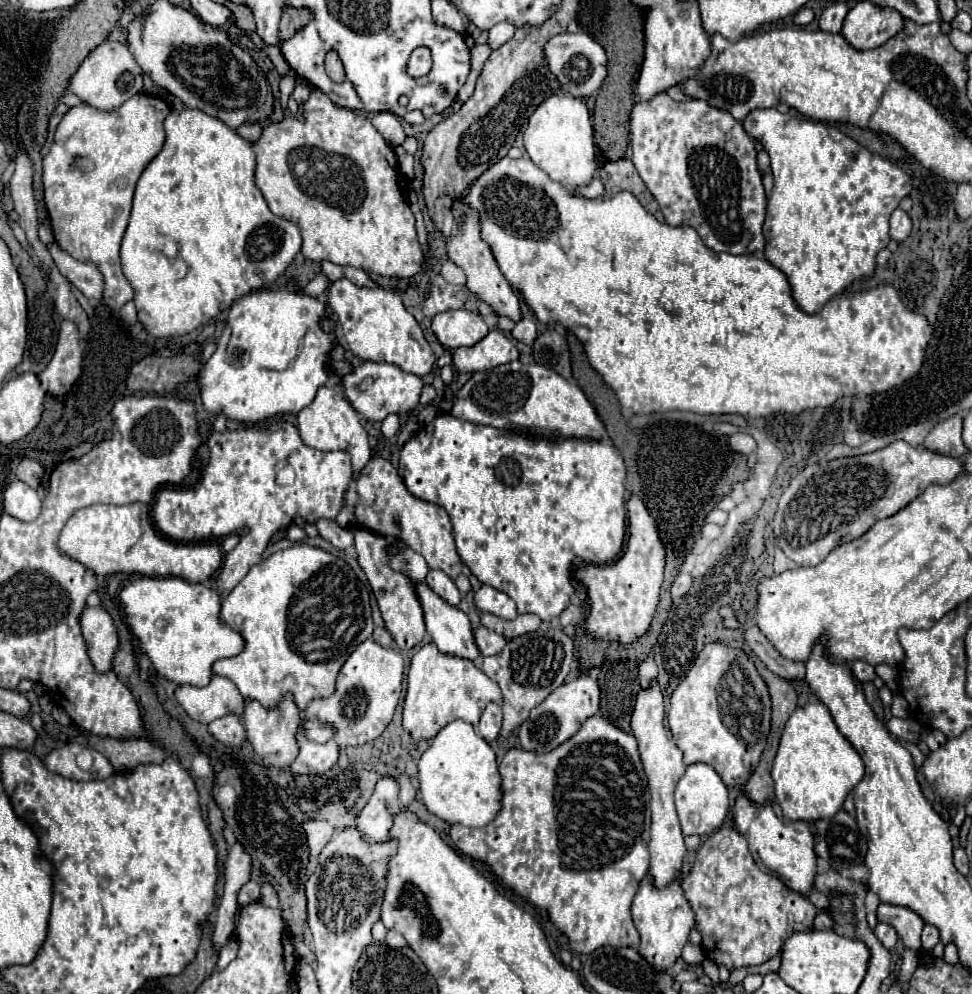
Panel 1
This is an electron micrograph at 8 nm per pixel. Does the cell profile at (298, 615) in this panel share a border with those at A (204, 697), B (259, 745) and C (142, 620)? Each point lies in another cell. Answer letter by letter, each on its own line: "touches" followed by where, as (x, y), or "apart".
A: touches (233, 683)
B: touches (278, 701)
C: touches (232, 630)

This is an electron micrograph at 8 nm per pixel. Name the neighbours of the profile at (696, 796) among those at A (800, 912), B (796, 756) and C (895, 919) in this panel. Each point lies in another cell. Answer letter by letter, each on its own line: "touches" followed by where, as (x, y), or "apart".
A: touches (713, 832)
B: apart
C: apart

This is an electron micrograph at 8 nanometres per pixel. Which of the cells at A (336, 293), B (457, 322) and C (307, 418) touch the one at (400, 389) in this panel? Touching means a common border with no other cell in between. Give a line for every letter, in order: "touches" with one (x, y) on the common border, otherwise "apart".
A: touches (396, 366)
B: apart
C: touches (351, 404)

